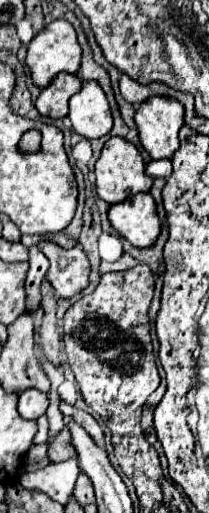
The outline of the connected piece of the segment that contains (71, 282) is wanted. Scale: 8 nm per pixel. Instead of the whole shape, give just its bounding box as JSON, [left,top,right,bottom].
[37,238,91,300]

